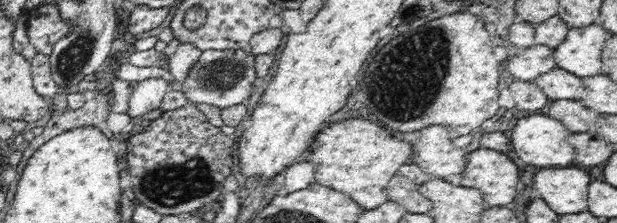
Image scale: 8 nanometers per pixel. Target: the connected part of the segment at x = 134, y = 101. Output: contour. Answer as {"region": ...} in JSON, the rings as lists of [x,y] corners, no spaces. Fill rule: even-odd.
{"region":[[[147,78],[147,80],[138,82],[131,92],[128,114],[140,117],[149,110],[159,108],[163,96],[170,90],[169,83],[164,78]]]}

